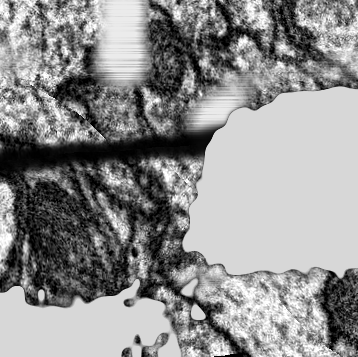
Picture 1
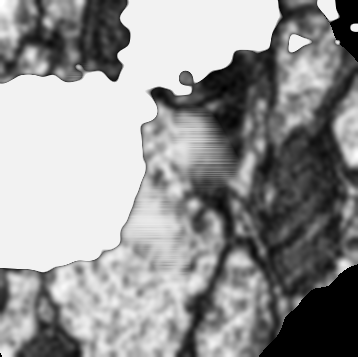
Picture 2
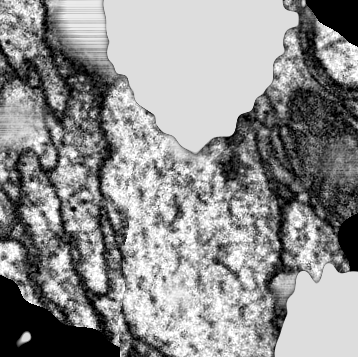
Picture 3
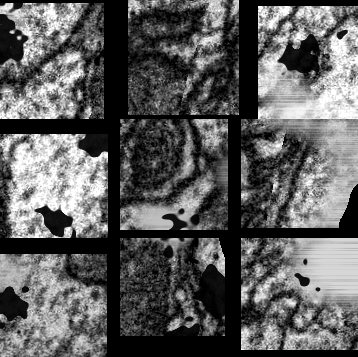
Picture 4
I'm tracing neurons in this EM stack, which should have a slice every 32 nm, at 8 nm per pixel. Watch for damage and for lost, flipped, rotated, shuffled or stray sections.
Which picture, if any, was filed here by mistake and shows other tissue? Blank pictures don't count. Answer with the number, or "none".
none

